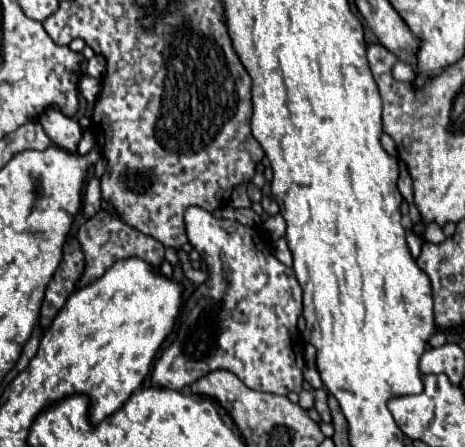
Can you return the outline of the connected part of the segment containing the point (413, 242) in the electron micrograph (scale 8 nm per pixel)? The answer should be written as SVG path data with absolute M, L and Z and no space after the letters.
M409 232L407 235L407 238L406 238L408 247L410 249L411 254L412 254L412 257L415 260L416 260L416 258L418 258L418 256L420 254L421 247L423 244L423 240L420 240L420 239L423 239L423 238L419 235L416 235L413 232Z

